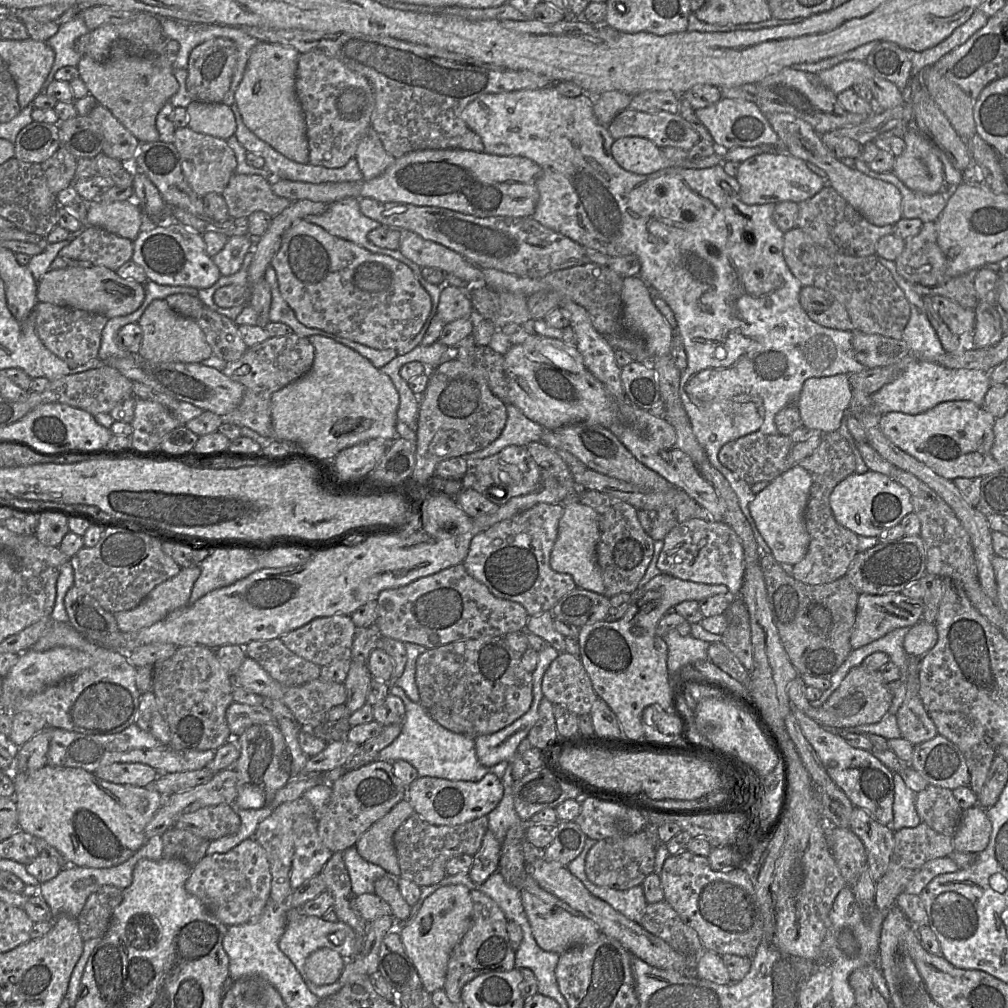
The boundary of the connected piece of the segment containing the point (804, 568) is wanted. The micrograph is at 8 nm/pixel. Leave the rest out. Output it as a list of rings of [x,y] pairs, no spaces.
[[[834,431],[824,434],[817,449],[797,465],[810,474],[812,481],[804,514],[810,542],[804,558],[793,565],[792,577],[805,584],[826,584],[846,575],[852,561],[859,553],[858,535],[838,524],[829,502],[835,486],[855,473],[855,457],[847,440],[838,431]]]

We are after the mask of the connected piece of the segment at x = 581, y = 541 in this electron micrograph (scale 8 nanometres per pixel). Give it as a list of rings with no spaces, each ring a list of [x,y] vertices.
[[[567,501],[563,505],[564,511],[559,520],[557,539],[550,554],[550,566],[558,573],[570,574],[576,587],[604,595],[605,586],[596,555],[600,537],[597,513],[578,501]]]

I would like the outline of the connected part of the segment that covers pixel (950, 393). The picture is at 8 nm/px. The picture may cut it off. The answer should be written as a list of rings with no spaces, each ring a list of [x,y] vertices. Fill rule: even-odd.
[[[914,360],[900,376],[871,395],[872,411],[882,415],[888,412],[916,415],[952,400],[969,400],[982,406],[991,386],[989,372],[947,368],[936,362]]]

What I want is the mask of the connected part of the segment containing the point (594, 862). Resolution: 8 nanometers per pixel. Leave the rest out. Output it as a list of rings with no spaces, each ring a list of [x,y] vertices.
[[[647,827],[628,837],[612,837],[597,841],[587,854],[585,871],[597,886],[615,890],[628,890],[641,885],[654,872],[656,850],[660,842],[654,827]]]

